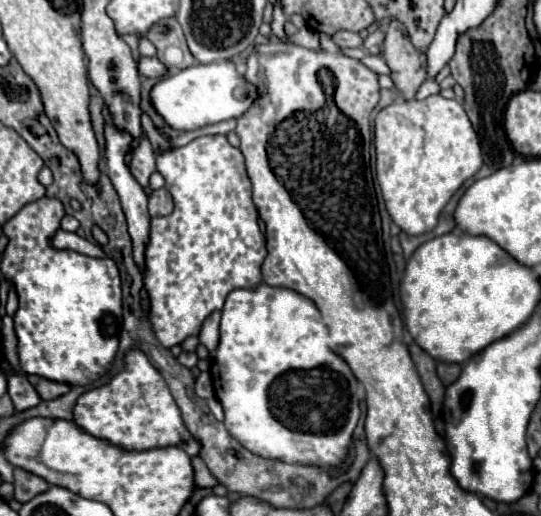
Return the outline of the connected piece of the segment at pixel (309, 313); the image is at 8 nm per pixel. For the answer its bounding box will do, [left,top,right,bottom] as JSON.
[211,283,363,467]

